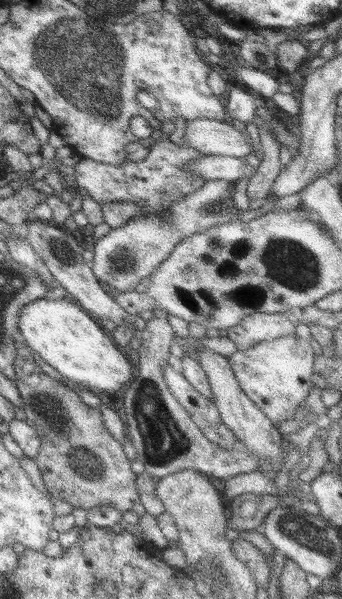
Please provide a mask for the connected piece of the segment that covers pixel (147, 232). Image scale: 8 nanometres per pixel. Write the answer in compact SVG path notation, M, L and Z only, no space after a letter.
M208 180L193 192L168 206L166 214L140 216L128 219L118 228L110 229L93 242L91 260L92 274L106 287L118 292L134 291L134 285L147 280L160 263L168 258L170 251L181 238L197 232L207 231L217 224L238 221L240 210L236 210L231 196L228 196L229 183L224 180Z

